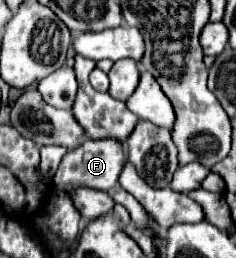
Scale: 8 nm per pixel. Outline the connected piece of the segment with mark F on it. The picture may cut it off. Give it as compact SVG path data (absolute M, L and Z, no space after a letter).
M87 139L81 147L67 151L63 161L59 163L53 183L57 189L61 189L65 193L71 193L81 187L89 187L89 189L97 189L97 191L111 191L113 185L117 183L119 171L123 167L123 159L125 159L123 143L115 143L115 141L107 141L107 139L103 139L103 141Z

